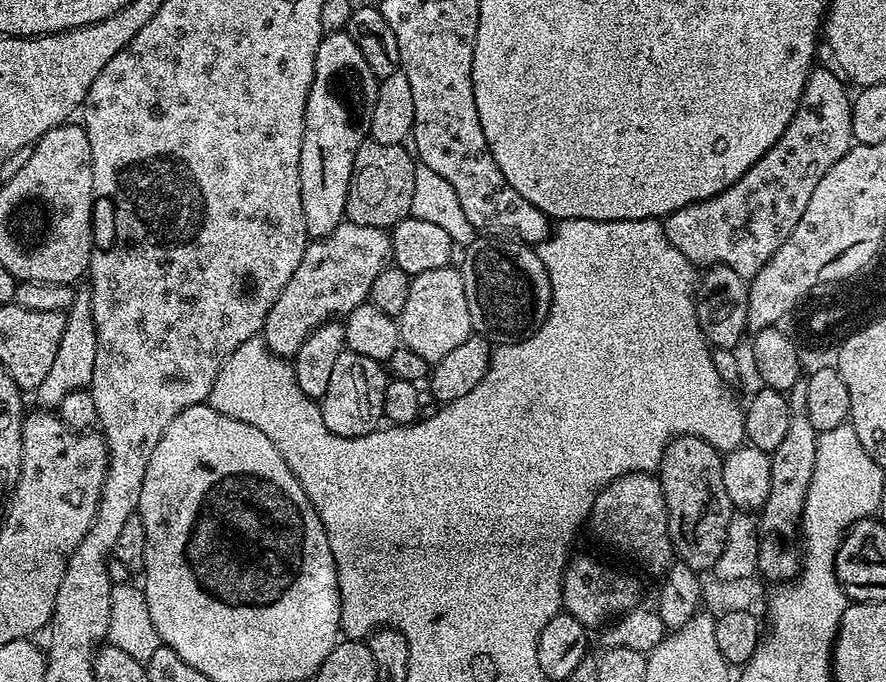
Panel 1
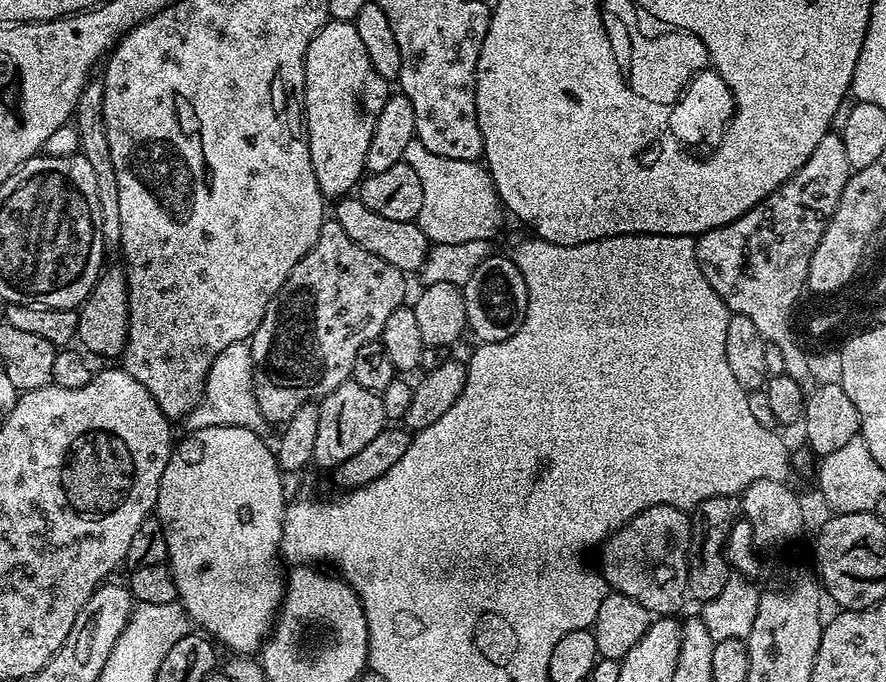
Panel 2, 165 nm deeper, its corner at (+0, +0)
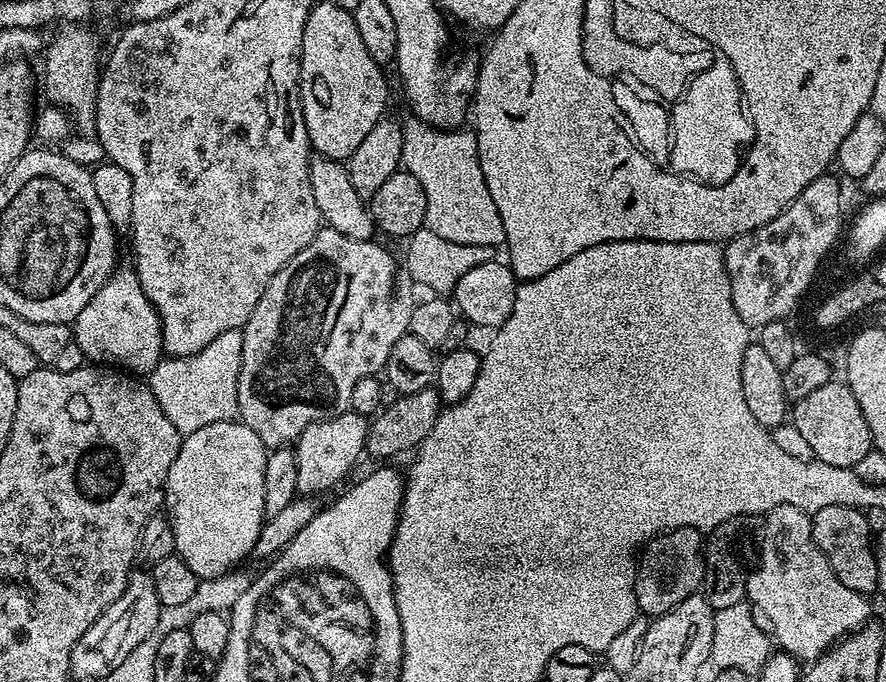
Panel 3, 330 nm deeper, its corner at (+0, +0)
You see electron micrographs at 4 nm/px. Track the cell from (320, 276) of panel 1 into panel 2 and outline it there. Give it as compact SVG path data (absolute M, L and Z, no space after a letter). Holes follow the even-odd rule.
M325 219L318 242L314 242L302 262L290 270L290 278L286 278L270 306L266 306L262 322L250 341L252 389L258 410L262 410L262 416L269 425L283 425L292 417L294 410L323 400L348 381L354 358L358 358L358 350L362 350L362 346L371 340L379 340L386 318L390 318L390 314L405 303L404 280L405 273L390 266L390 262L382 262L378 254L362 250L362 246L358 246L358 242L354 242L346 230L338 226L336 219Z

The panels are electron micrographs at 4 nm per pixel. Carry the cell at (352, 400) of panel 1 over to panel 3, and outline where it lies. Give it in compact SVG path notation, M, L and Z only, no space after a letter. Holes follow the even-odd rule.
M349 410L329 420L314 422L302 430L294 445L298 462L298 493L301 497L315 497L316 492L330 491L355 466L356 459L366 452L369 423L369 417Z

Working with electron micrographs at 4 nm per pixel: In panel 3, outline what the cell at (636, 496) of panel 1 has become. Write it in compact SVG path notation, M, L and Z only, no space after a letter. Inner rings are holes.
M693 527L667 530L645 544L637 563L635 578L636 606L643 615L645 613L648 618L662 616L701 587L706 576L703 544L701 531Z

